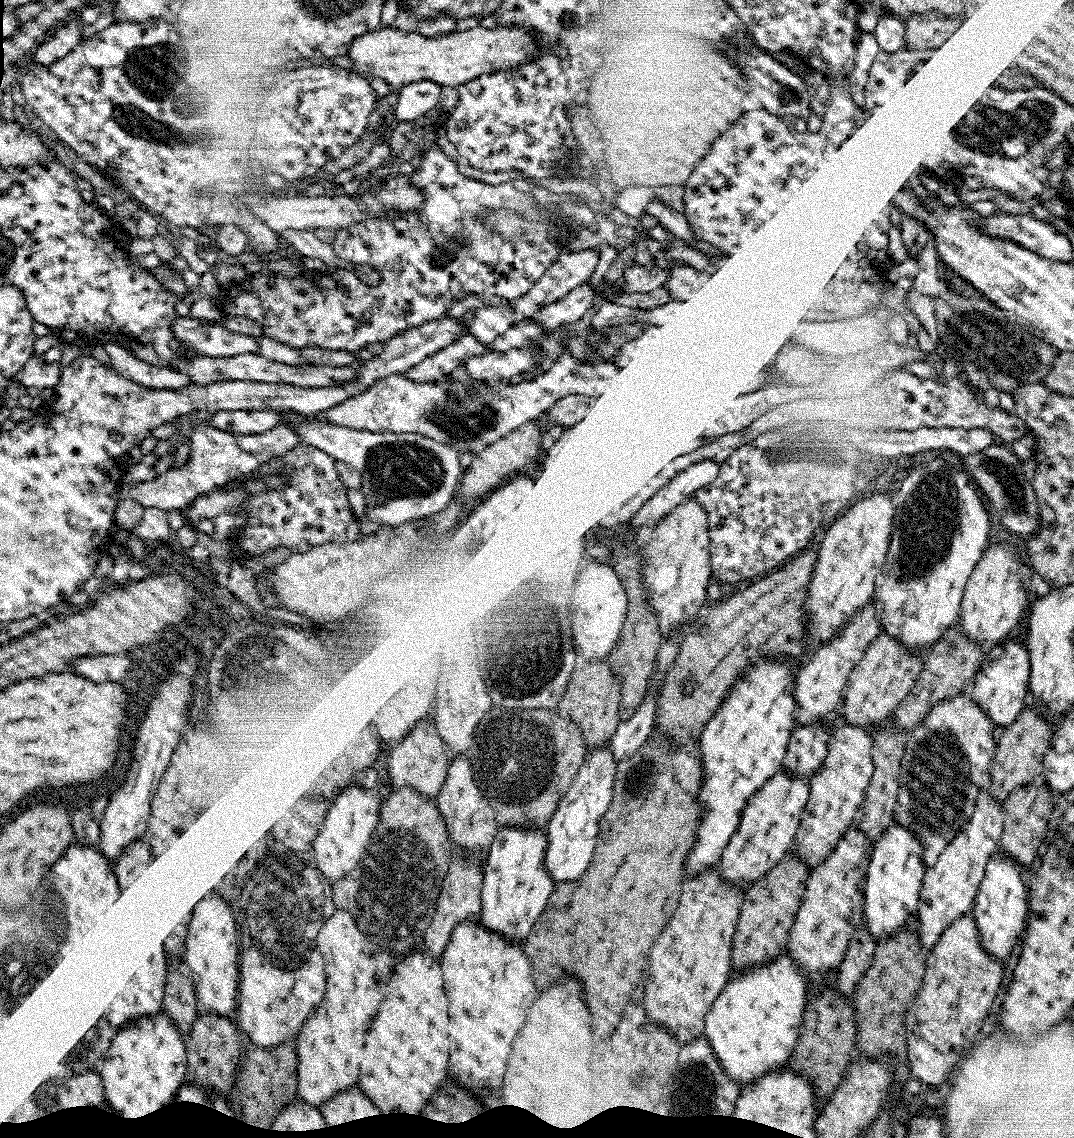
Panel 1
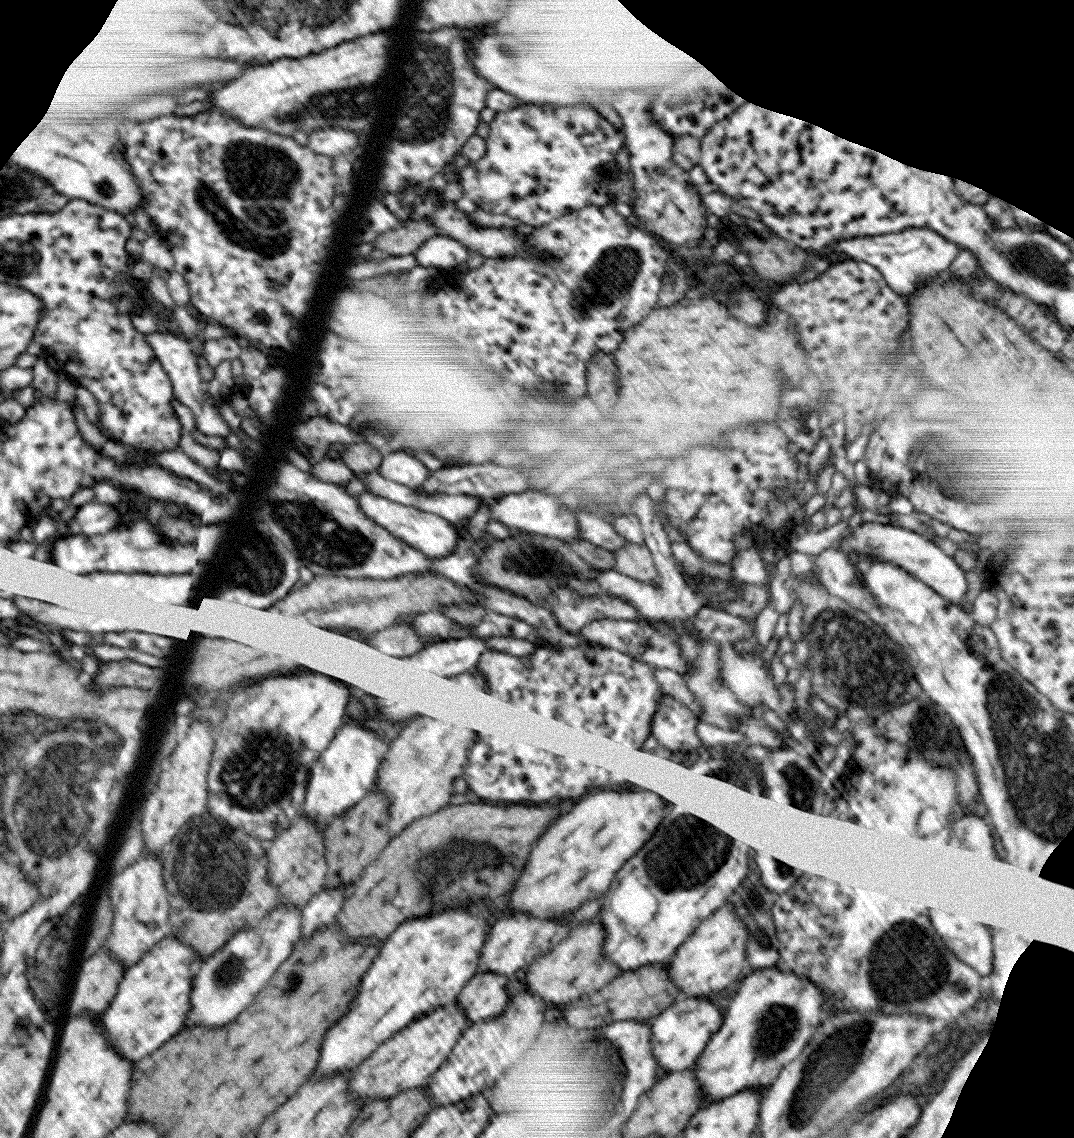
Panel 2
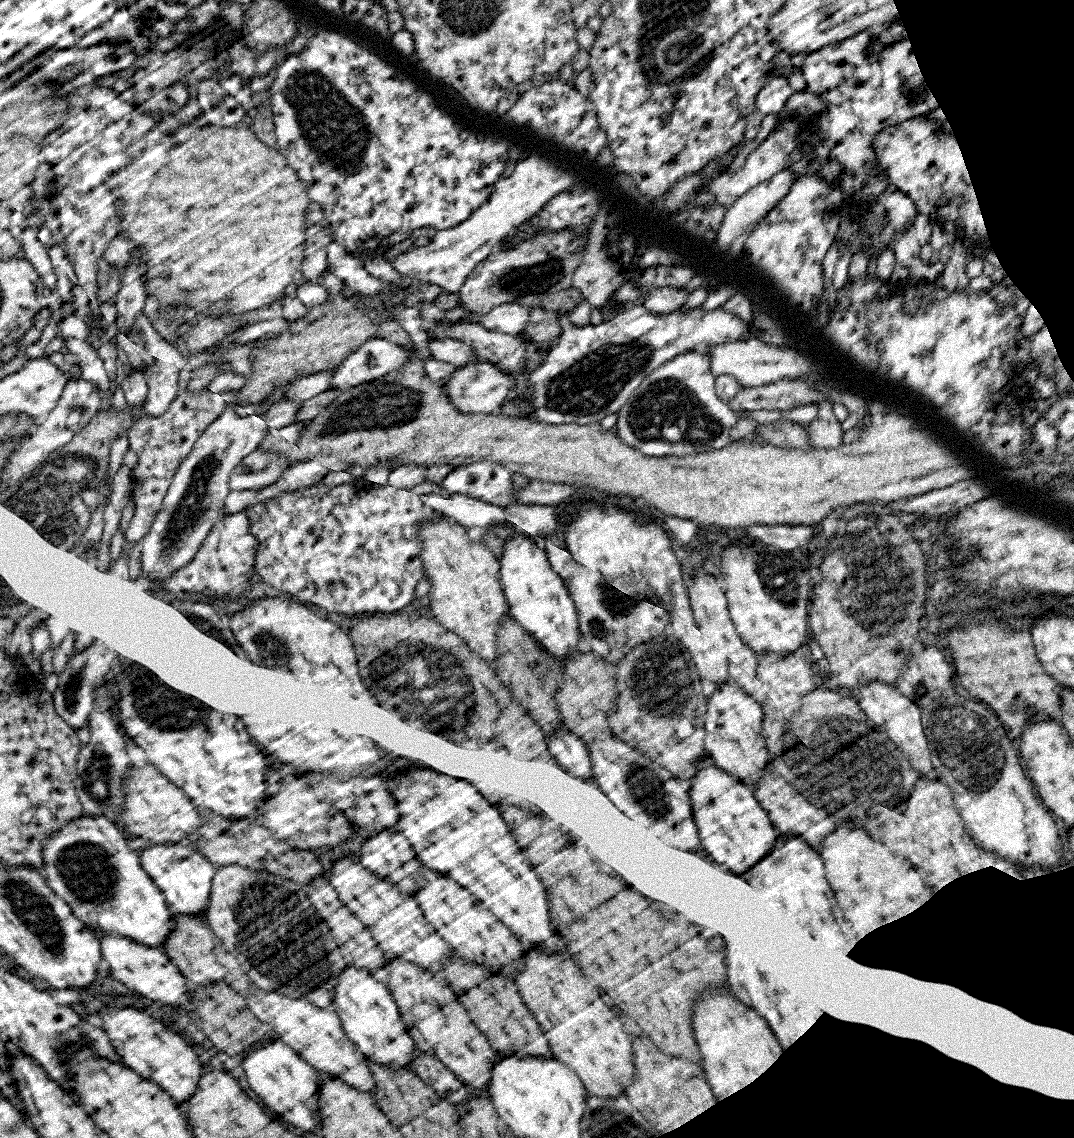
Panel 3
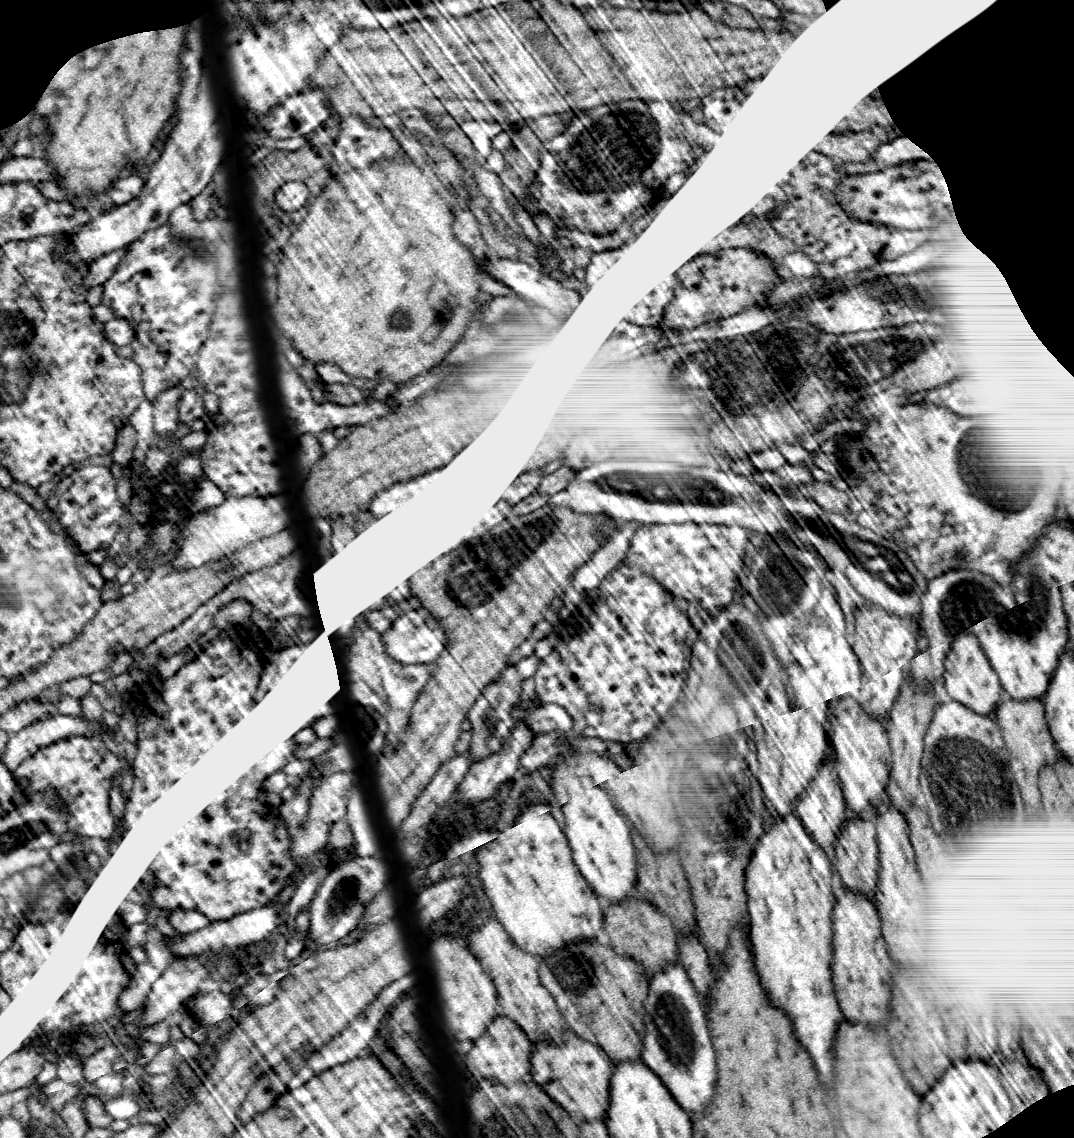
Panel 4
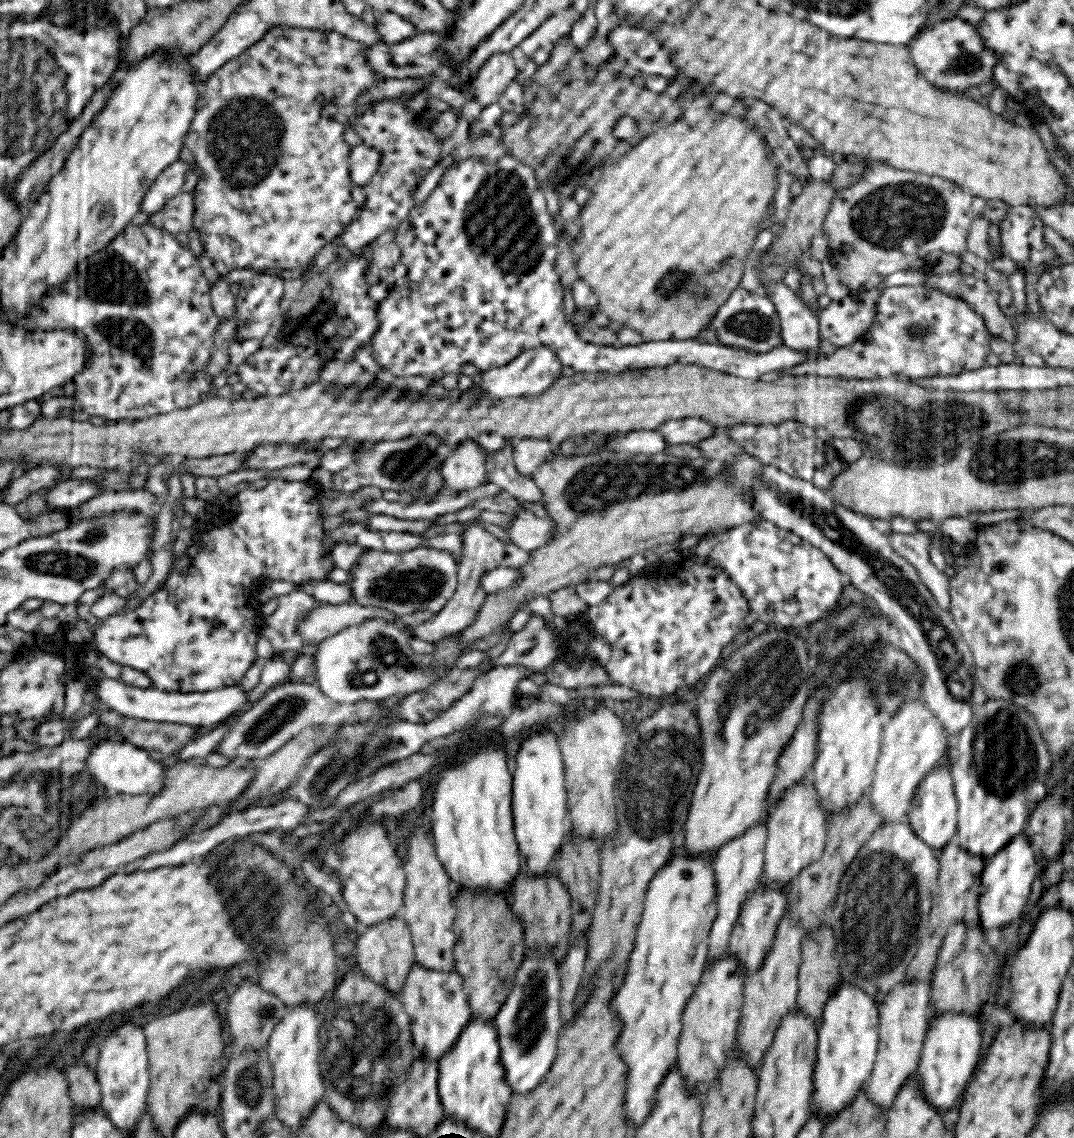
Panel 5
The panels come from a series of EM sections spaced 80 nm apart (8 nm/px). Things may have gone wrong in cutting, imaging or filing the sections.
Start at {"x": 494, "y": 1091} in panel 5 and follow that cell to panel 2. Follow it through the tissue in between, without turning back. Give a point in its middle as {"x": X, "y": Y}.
{"x": 152, "y": 1005}

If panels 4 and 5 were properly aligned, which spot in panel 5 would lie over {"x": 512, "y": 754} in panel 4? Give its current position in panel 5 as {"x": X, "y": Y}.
{"x": 542, "y": 664}

